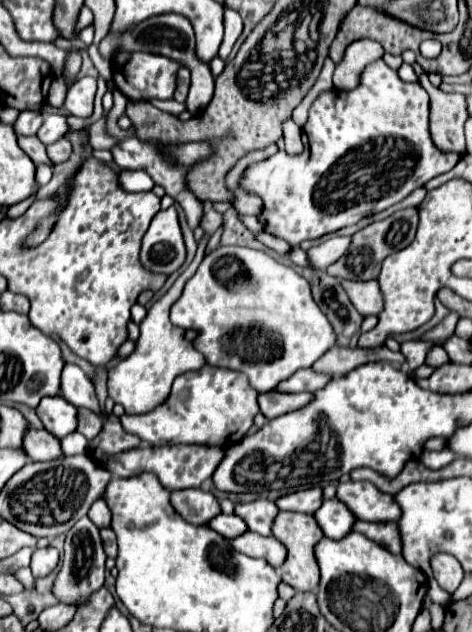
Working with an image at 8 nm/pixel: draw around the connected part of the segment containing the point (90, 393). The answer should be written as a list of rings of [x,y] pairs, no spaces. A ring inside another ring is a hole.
[[[65,364],[65,368],[63,368],[61,396],[65,400],[69,400],[77,408],[85,408],[85,410],[95,412],[99,418],[103,418],[103,422],[109,420],[101,412],[101,406],[99,406],[99,400],[97,400],[97,394],[95,394],[95,386],[93,386],[91,378],[81,368],[77,368],[73,364]]]

